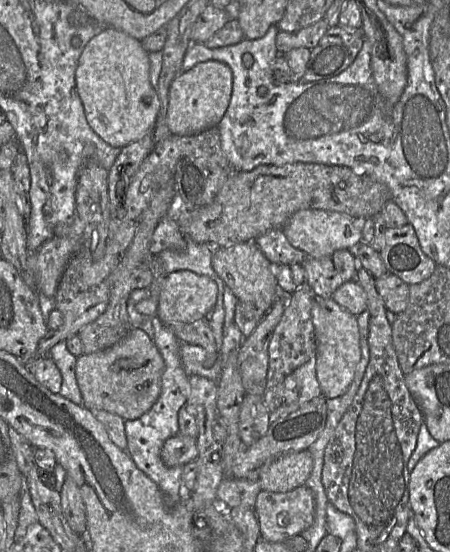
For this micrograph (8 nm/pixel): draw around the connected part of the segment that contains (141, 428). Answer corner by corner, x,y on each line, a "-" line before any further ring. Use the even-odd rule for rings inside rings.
139,288
133,290
128,300
128,314
132,329
142,329
151,337
163,357
165,366
161,377
161,393
156,403
140,418
125,421
126,452
135,462
136,466
158,485
167,502
175,505
185,496
189,496
189,493
184,492
182,486
183,466
166,466
161,459
161,450
167,439
179,434
179,411
186,405
190,393
190,384
186,373
192,369
193,364
206,368
205,361
209,353
201,346
182,343
158,317
149,317
139,313
136,310
136,305
147,296
147,289

